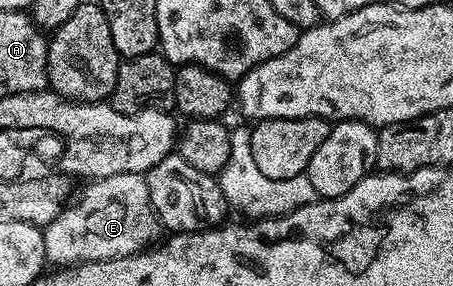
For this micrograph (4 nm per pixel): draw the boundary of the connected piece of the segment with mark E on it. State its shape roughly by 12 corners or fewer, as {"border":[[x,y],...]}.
{"border":[[145,175],[95,179],[43,230],[69,269],[147,250]]}

